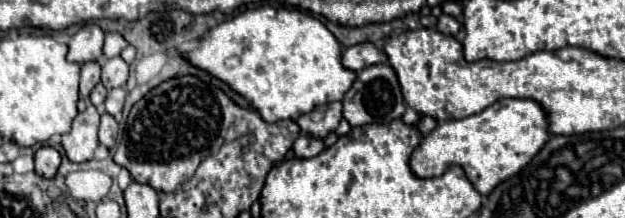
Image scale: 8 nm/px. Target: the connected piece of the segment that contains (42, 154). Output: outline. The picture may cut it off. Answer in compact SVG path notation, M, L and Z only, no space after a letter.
M48 145L40 147L34 153L34 165L36 165L36 173L42 177L54 177L60 165L60 153Z

